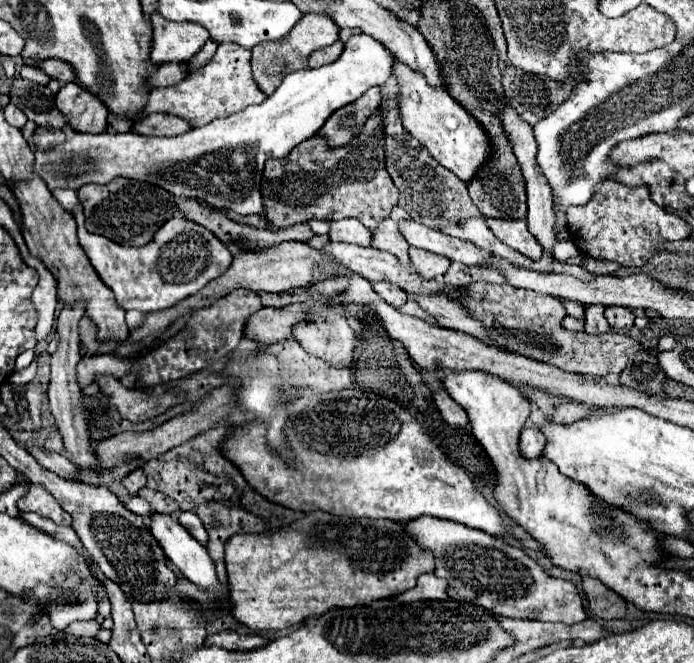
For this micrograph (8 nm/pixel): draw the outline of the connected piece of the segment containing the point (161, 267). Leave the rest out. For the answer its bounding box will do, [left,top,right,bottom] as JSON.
[53,190,231,312]

